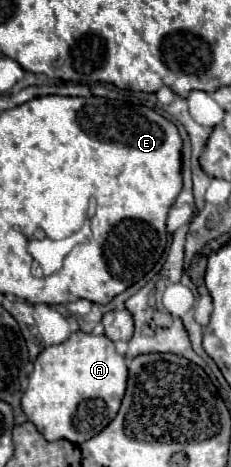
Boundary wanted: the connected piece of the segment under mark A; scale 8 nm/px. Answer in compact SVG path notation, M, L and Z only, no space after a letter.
M85 332L71 334L63 344L47 346L35 360L35 368L29 376L29 386L21 398L21 408L25 416L37 426L37 430L49 440L69 440L73 444L81 444L91 440L101 432L113 416L117 416L121 400L127 388L127 364L121 354L115 352L115 344L107 336L95 336Z

